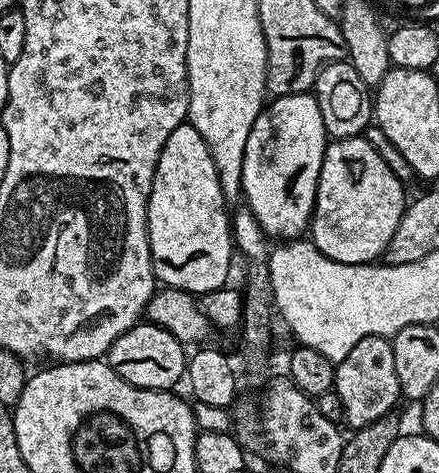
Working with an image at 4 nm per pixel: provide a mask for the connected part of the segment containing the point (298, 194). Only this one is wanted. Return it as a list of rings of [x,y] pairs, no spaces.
[[[311,93],[281,94],[273,97],[261,110],[258,120],[254,120],[254,128],[250,128],[250,140],[246,140],[246,156],[242,160],[242,196],[269,239],[296,240],[303,235],[300,234],[303,230],[305,233],[309,229],[325,145],[322,112]]]

